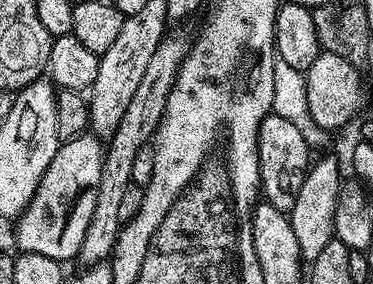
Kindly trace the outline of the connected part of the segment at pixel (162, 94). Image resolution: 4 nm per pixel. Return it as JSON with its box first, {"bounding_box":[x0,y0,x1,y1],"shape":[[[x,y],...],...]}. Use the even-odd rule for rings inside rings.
{"bounding_box":[78,34,188,266],"shape":[[[166,34],[153,53],[144,78],[137,85],[133,99],[129,99],[129,107],[125,107],[125,115],[121,115],[121,123],[117,123],[117,131],[106,142],[101,167],[101,181],[95,189],[97,203],[93,207],[93,219],[89,219],[89,231],[85,231],[85,239],[81,242],[78,260],[84,266],[96,265],[99,261],[110,258],[115,252],[115,239],[119,236],[123,217],[123,200],[127,197],[127,188],[132,188],[133,165],[140,154],[139,149],[152,140],[155,127],[167,102],[167,96],[175,82],[181,62],[187,55],[188,38],[181,35]]]}

